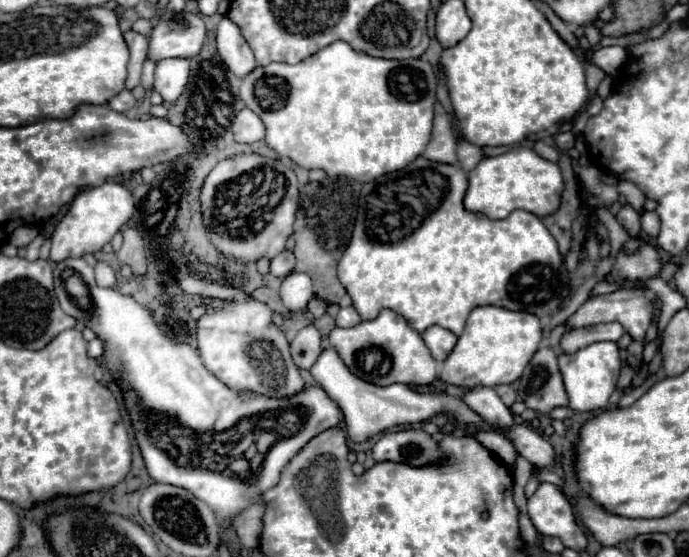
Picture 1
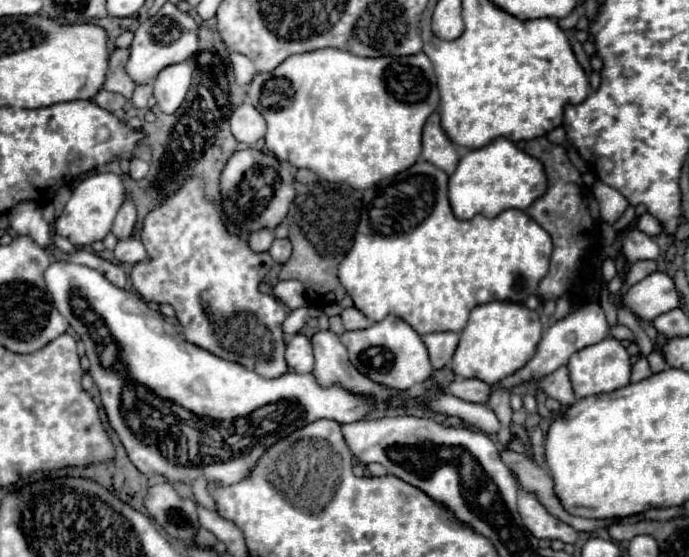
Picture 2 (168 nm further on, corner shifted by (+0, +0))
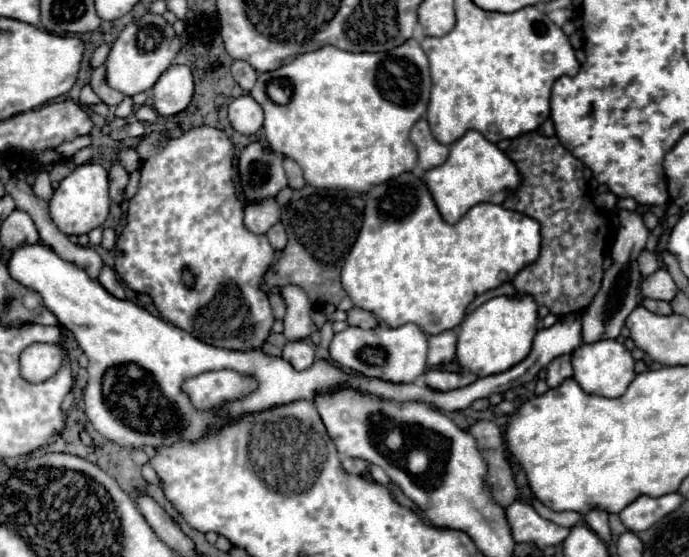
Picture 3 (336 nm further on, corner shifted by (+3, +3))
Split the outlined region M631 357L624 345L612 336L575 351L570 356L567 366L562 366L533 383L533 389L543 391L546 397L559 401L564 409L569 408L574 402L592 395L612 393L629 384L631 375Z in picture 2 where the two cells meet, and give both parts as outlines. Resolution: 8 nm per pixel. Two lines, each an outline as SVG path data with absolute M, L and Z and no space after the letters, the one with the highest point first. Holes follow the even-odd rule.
M612 336L602 339L602 342L595 343L582 348L581 351L575 351L570 356L567 364L569 379L574 390L574 396L577 401L592 395L601 395L601 393L612 393L621 387L629 384L631 375L631 357L624 345Z
M562 366L533 383L533 389L543 391L546 397L559 401L564 409L577 402L569 379L567 366Z

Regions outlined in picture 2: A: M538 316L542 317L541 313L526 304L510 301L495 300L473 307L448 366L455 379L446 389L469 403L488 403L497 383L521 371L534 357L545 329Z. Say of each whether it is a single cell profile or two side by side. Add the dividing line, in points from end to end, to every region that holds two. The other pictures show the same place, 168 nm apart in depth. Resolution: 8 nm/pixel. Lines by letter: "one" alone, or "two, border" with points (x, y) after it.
A: two, border (455, 378), (479, 378), (493, 387)

